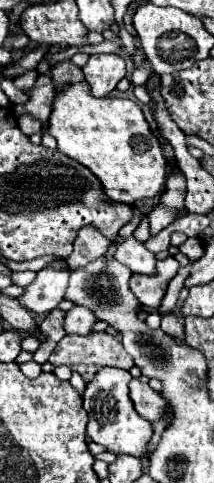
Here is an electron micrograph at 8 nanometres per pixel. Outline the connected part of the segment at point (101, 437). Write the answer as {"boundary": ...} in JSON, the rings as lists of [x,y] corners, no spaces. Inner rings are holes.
{"boundary":[[[102,367],[94,375],[92,383],[86,385],[82,401],[84,401],[84,409],[90,415],[88,435],[94,443],[104,445],[114,455],[128,453],[128,455],[140,457],[146,449],[146,443],[150,441],[152,425],[136,413],[132,399],[128,397],[128,383],[130,381],[132,381],[130,371],[124,371],[118,367]]]}

